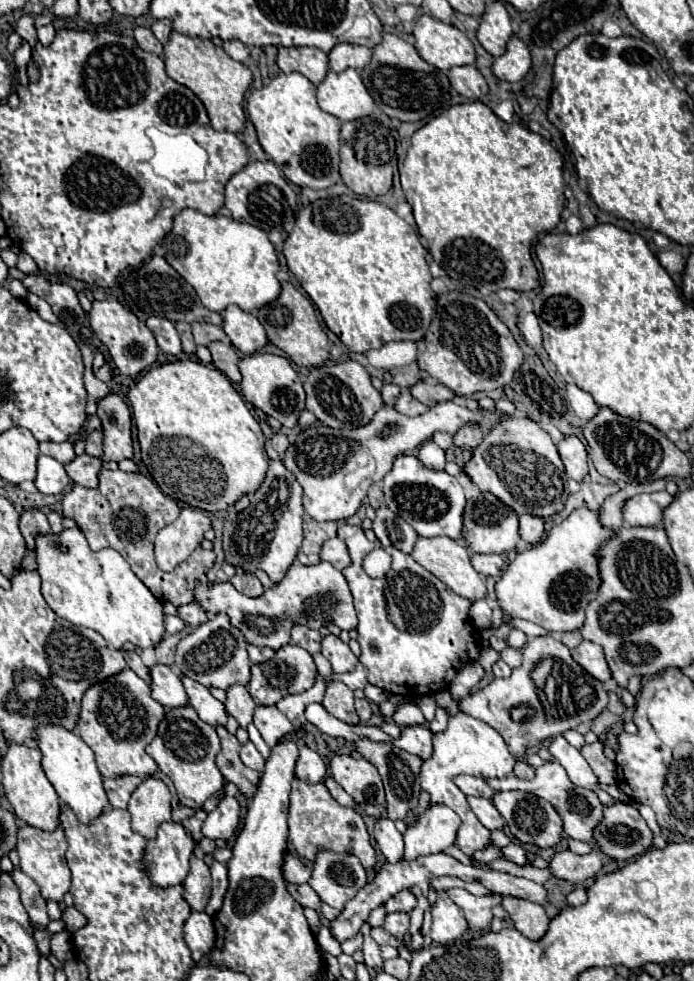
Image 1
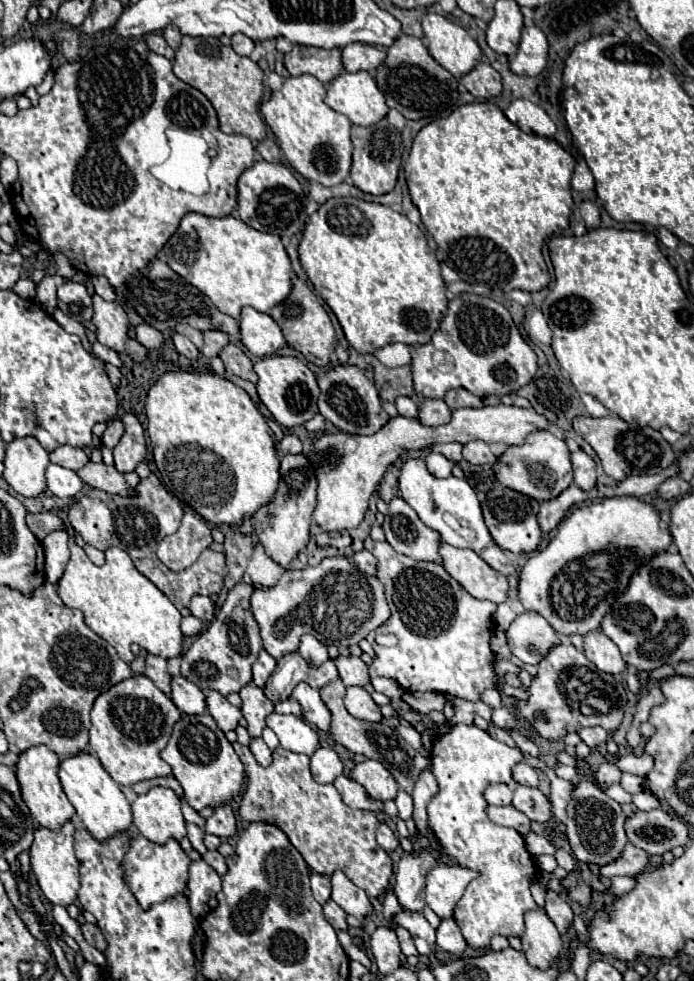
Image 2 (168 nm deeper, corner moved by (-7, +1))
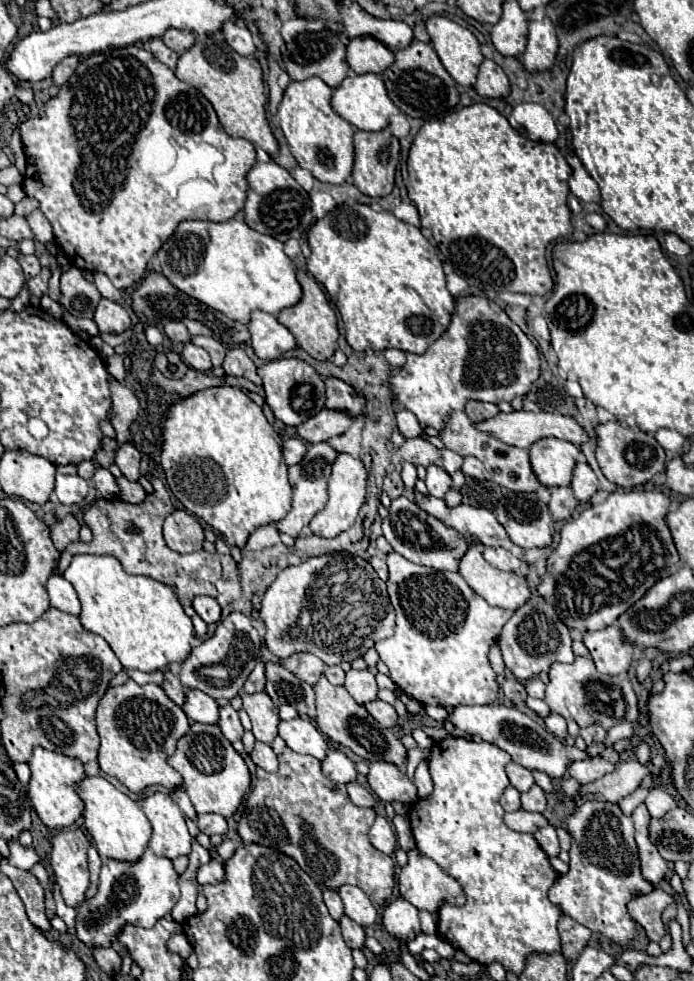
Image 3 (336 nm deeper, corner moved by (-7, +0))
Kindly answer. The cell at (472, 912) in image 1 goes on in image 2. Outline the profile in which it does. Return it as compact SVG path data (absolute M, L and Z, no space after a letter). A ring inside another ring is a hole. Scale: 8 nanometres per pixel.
M458 723L448 733L434 737L430 771L440 789L428 803L428 825L448 855L456 857L462 867L480 871L480 877L468 883L464 897L454 907L454 919L466 943L474 949L488 947L494 933L504 937L522 935L522 915L528 909L536 909L536 901L530 895L530 881L536 879L538 867L526 851L520 833L494 825L486 817L486 801L482 797L482 791L490 783L506 783L514 789L512 767L520 761L524 761L524 753L518 747L496 741L476 725Z

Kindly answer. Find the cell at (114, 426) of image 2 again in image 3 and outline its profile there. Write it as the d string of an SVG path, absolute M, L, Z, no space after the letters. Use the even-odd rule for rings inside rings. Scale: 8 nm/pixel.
M110 378L110 396L112 396L112 426L116 428L118 444L130 442L130 424L138 416L140 404L136 394L122 382Z

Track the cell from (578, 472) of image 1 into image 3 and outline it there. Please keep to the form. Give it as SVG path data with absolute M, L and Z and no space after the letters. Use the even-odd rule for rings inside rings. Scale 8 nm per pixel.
M580 458L576 468L574 468L572 490L574 490L576 500L580 500L580 502L588 502L598 490L598 478L596 478L596 474L592 472L592 468L588 466L588 462L584 458Z

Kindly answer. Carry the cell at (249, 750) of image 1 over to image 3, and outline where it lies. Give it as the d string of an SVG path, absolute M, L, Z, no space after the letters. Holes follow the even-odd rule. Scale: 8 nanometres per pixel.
M256 742L256 746L254 746L250 758L252 758L252 762L254 762L256 766L260 766L260 768L266 770L266 772L278 770L278 760L276 760L274 750L272 750L270 746L262 744L262 742Z

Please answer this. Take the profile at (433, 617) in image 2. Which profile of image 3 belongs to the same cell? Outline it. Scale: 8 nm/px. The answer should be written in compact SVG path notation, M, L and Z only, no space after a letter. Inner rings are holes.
M396 552L386 556L386 564L390 570L386 584L396 610L396 630L388 640L376 642L374 648L388 666L392 682L426 706L492 704L498 696L498 682L488 662L488 650L512 612L490 606L458 572L434 572Z

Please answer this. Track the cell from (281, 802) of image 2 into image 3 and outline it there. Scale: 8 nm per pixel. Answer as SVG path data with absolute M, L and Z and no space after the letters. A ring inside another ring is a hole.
M286 748L278 762L280 768L274 774L256 768L256 782L238 822L242 842L262 844L294 858L322 890L336 890L344 884L358 886L382 910L392 898L394 862L368 840L368 830L376 816L374 810L354 806L346 786L338 786L322 774L320 760Z

